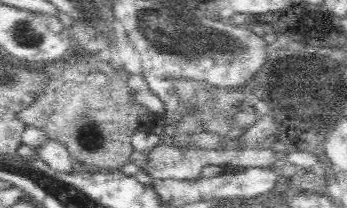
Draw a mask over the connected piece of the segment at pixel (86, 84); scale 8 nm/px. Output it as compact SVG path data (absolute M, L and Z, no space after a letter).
M92 56L44 64L43 70L47 70L51 76L51 82L41 99L32 107L24 108L18 112L19 118L27 127L44 130L49 139L62 144L73 160L85 164L85 168L120 171L129 162L129 156L133 149L131 146L133 135L139 131L149 132L150 120L155 119L148 109L132 99L132 94L126 83L126 74L124 72L122 72L122 76L114 74L106 62L100 62Z

